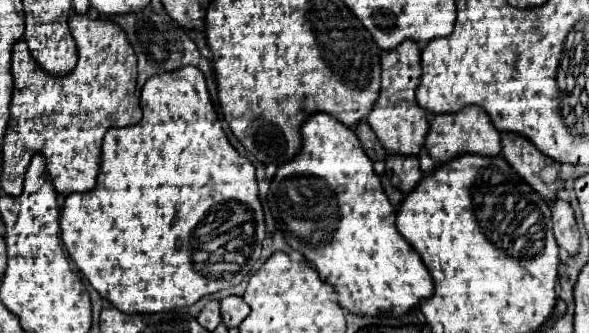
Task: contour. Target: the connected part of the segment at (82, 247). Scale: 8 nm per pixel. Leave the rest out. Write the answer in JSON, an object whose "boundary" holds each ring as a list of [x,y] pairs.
{"boundary":[[[182,67],[170,73],[160,73],[150,77],[146,85],[142,87],[140,95],[144,117],[134,127],[124,129],[110,129],[102,141],[102,155],[100,155],[100,173],[98,181],[92,191],[86,193],[70,193],[66,197],[62,215],[60,215],[60,237],[64,241],[64,247],[68,255],[72,257],[74,265],[82,275],[90,281],[90,285],[108,299],[114,307],[118,307],[122,313],[162,313],[176,307],[190,307],[198,299],[216,293],[220,289],[232,287],[242,283],[242,279],[252,271],[252,265],[260,259],[262,241],[266,237],[266,225],[264,225],[264,211],[262,203],[258,199],[258,183],[254,177],[254,165],[242,157],[230,143],[222,129],[222,123],[216,117],[216,111],[212,107],[204,75],[196,67]]]}

